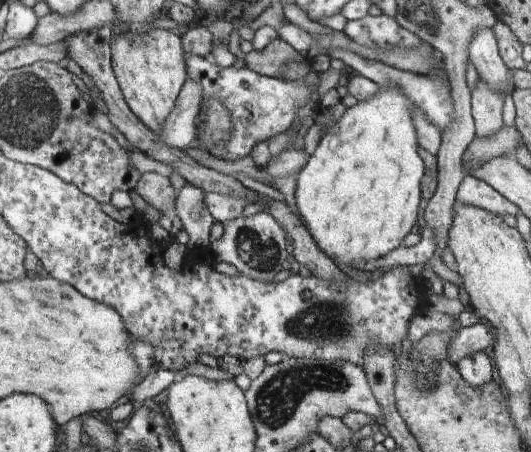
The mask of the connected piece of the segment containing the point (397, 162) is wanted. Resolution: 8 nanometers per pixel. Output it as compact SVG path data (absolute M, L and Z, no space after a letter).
M393 86L380 87L381 90L375 96L371 96L369 100L357 101L355 106L348 108L345 114L335 123L335 126L329 128L327 134L322 136L315 152L308 158L307 164L297 175L297 186L294 191L295 202L297 203L297 208L299 208L299 216L302 218L302 223L307 228L307 232L311 234L311 238L315 240L315 244L321 249L321 252L326 254L333 262L345 263L352 267L360 263L369 264L371 261L385 258L389 252L393 252L400 246L399 244L409 232L417 230L417 220L419 220L419 204L421 204L422 198L425 163L418 151L421 146L417 140L413 118L411 118L412 100L405 96L403 92L399 92L397 88L393 88Z

